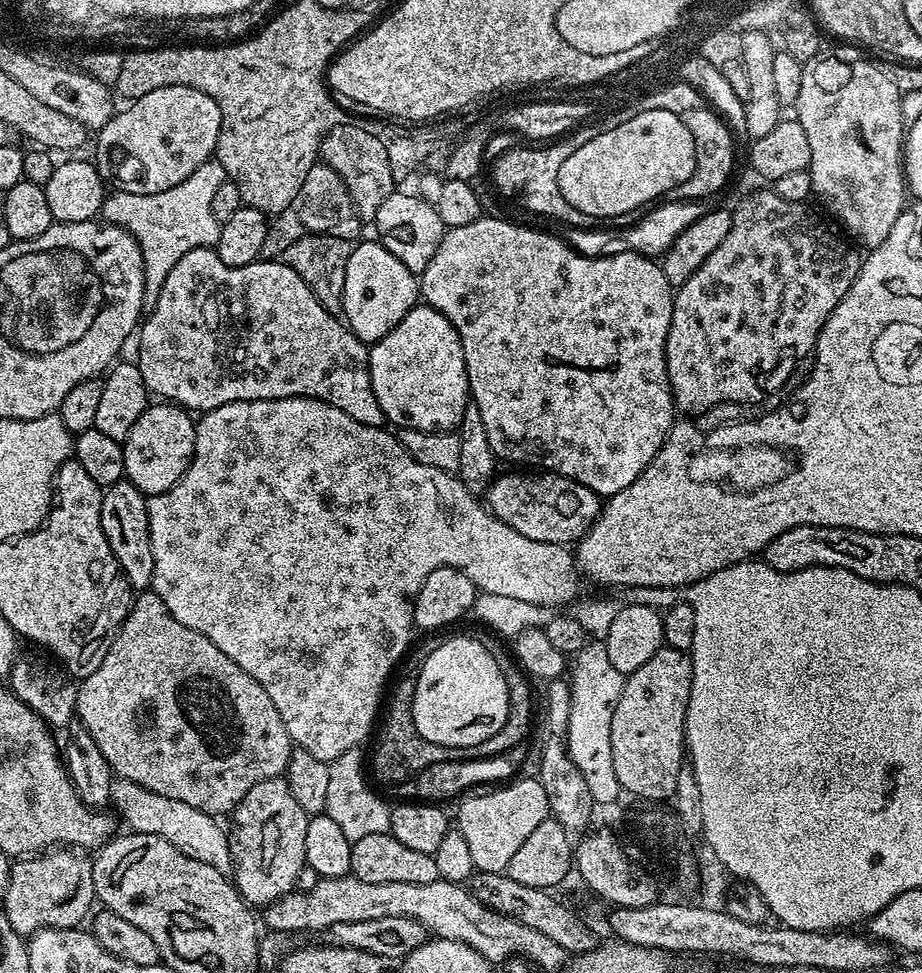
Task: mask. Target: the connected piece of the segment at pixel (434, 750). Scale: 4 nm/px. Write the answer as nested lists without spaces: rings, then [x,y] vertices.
[[[408,678],[408,680],[397,682],[396,689],[392,692],[392,701],[389,702],[388,709],[386,709],[387,704],[383,709],[382,719],[374,732],[376,745],[372,748],[372,756],[370,752],[370,772],[373,777],[376,775],[382,783],[389,784],[389,786],[401,784],[403,780],[417,776],[422,770],[426,770],[426,766],[434,766],[438,762],[462,762],[464,760],[461,756],[452,756],[450,746],[438,746],[422,738],[422,734],[418,734],[418,726],[414,726],[414,710],[412,709],[415,689],[415,679]]]

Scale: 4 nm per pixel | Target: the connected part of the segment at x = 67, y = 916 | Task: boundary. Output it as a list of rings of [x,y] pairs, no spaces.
[[[53,846],[39,854],[17,859],[12,865],[10,890],[6,890],[2,909],[18,935],[30,938],[47,928],[81,927],[93,911],[92,904],[97,903],[92,861],[87,851],[71,852],[64,846]]]

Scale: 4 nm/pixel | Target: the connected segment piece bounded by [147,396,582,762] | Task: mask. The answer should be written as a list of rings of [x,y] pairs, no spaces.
[[[310,396],[230,402],[199,417],[192,461],[180,481],[162,494],[147,497],[150,546],[154,550],[151,591],[166,602],[166,610],[174,614],[182,626],[190,626],[190,630],[198,630],[198,634],[210,638],[210,642],[214,642],[214,646],[218,646],[218,650],[222,650],[230,662],[238,662],[238,666],[242,666],[242,670],[246,670],[246,674],[250,674],[250,678],[254,678],[254,682],[258,682],[258,686],[270,694],[270,702],[274,702],[278,714],[282,714],[282,722],[286,722],[286,730],[295,747],[310,750],[314,758],[329,762],[346,754],[346,750],[360,748],[367,736],[369,739],[378,720],[384,683],[392,667],[399,662],[400,655],[404,656],[413,643],[412,615],[416,595],[418,590],[422,590],[422,582],[426,582],[434,570],[457,568],[466,574],[466,578],[470,578],[470,582],[474,582],[481,593],[518,598],[519,601],[532,602],[549,610],[559,609],[556,608],[559,604],[572,604],[582,592],[581,577],[574,567],[573,553],[565,545],[534,542],[534,538],[518,534],[518,530],[497,520],[481,501],[479,504],[476,501],[479,499],[453,473],[414,462],[414,458],[410,458],[410,454],[400,445],[399,439],[388,431],[387,427],[375,428],[354,422],[354,418],[338,410],[338,406],[314,400]]]

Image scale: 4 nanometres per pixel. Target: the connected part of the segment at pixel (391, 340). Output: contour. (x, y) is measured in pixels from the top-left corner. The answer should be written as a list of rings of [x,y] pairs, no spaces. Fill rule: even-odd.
[[[423,302],[416,307],[386,334],[378,343],[368,350],[370,366],[370,382],[374,386],[374,398],[378,398],[378,406],[382,406],[382,414],[389,425],[396,424],[397,429],[413,428],[427,432],[451,432],[459,429],[462,414],[470,402],[468,375],[462,342],[458,338],[458,330],[438,310]]]

